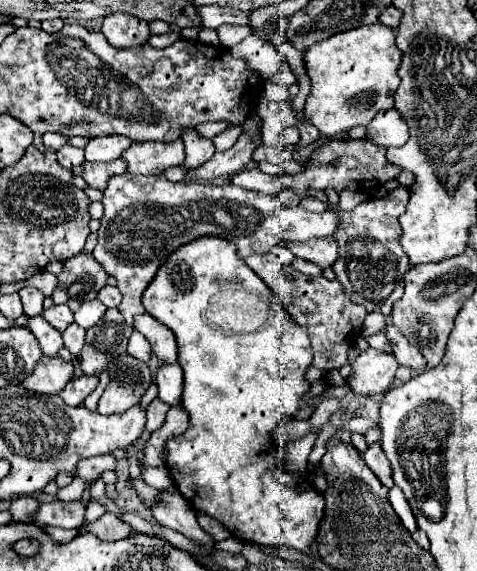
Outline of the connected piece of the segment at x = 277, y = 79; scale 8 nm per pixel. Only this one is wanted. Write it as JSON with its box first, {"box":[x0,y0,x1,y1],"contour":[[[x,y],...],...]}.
{"box":[270,57,297,87],"contour":[[[281,57],[279,73],[277,73],[273,79],[270,79],[270,81],[275,83],[275,85],[279,85],[279,87],[291,87],[293,83],[297,83],[297,77],[293,75],[293,71],[291,71],[289,63],[285,61],[285,57]]]}

